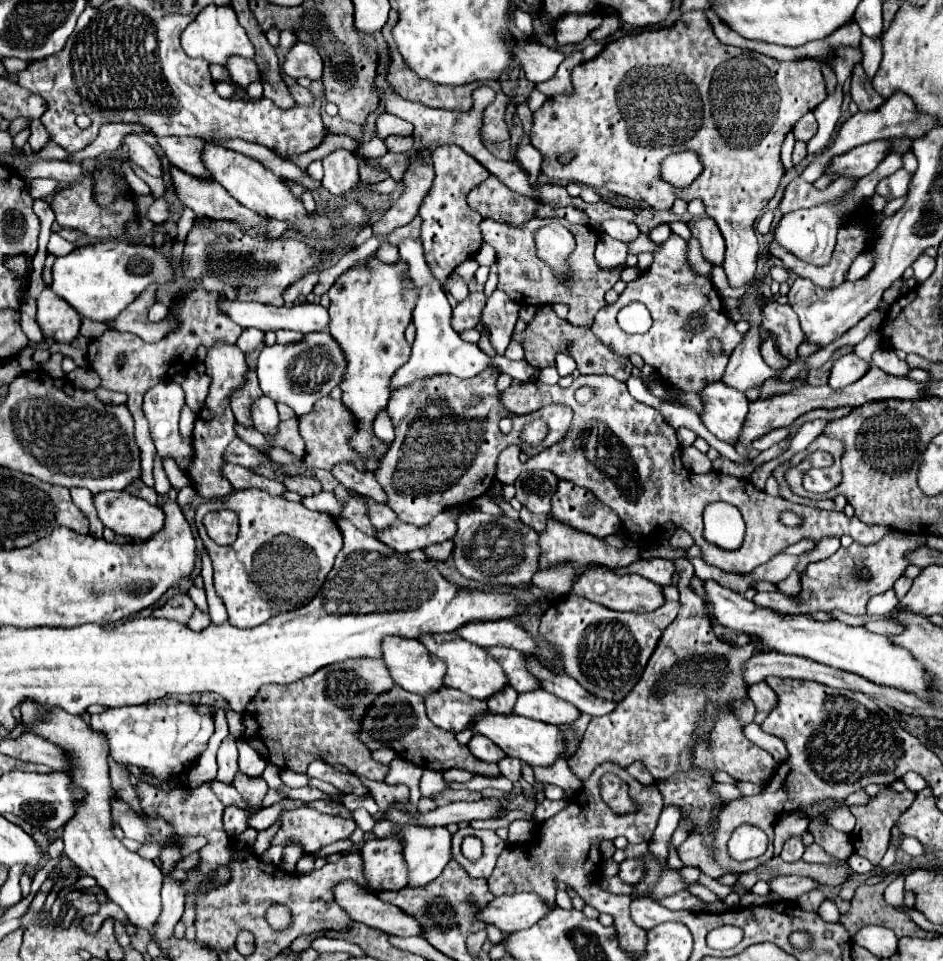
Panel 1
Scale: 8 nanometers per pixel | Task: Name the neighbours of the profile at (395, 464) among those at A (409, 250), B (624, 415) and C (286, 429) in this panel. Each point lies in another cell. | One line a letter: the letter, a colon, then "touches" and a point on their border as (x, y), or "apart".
A: touches (451, 375)
B: touches (499, 454)
C: apart

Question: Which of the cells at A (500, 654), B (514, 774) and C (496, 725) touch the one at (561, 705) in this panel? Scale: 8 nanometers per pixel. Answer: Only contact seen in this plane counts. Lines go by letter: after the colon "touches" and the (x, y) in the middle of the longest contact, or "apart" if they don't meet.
A: touches (529, 691)
B: apart
C: touches (535, 719)

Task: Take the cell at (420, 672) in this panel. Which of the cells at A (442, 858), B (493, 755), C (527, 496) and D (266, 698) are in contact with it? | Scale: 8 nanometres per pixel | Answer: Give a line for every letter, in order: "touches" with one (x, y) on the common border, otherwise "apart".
A: apart
B: apart
C: apart
D: touches (389, 671)

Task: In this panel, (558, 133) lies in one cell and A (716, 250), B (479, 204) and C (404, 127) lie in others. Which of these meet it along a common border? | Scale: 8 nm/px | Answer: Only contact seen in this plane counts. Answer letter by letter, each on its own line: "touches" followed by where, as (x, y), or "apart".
A: touches (721, 235)
B: apart
C: apart

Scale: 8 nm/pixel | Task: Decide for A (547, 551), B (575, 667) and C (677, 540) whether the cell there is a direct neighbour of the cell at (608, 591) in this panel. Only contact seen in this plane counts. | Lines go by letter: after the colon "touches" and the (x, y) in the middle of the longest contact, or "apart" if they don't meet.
A: touches (599, 566)
B: touches (615, 609)
C: apart

